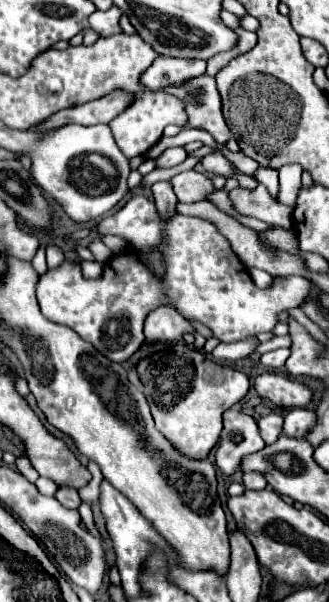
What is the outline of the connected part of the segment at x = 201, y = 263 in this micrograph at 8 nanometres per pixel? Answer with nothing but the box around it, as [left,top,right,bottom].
[36,196,310,362]

